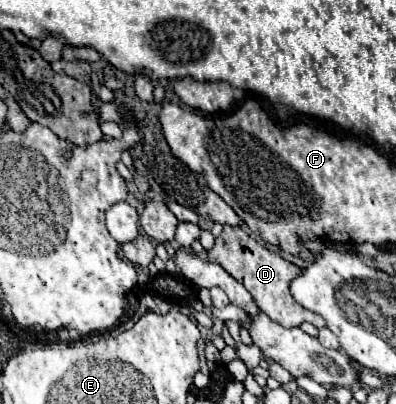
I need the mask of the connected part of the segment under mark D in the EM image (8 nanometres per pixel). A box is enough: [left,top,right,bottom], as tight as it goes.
[209,226,325,328]

